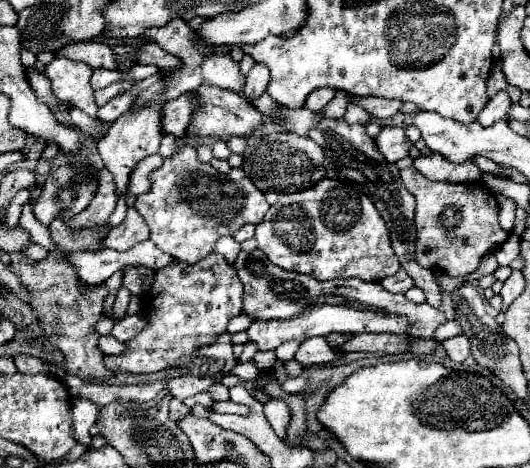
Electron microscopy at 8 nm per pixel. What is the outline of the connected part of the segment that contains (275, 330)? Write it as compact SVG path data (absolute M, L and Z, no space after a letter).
M319 305L309 309L301 317L291 319L277 319L277 321L253 321L247 329L249 341L257 345L257 351L275 351L279 345L287 341L305 341L315 335L329 335L329 333L407 333L407 317L393 315L393 313L375 313L375 311L357 311L341 305Z

